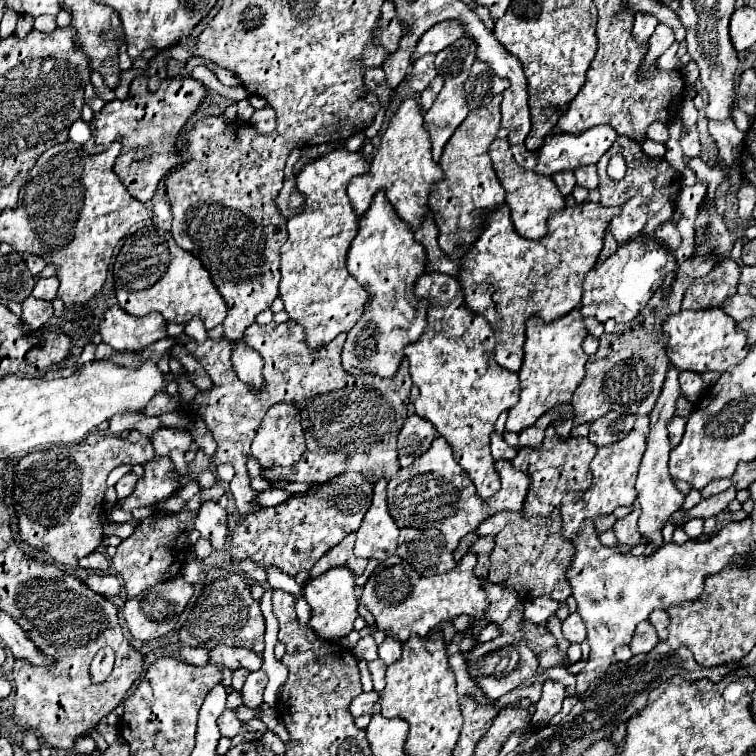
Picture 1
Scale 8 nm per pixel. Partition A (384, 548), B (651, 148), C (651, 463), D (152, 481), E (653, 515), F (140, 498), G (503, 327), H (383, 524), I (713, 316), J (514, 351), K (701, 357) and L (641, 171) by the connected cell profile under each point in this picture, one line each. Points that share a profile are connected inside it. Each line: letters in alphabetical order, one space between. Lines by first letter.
A H
B
C E
D F
G J
I K
L

